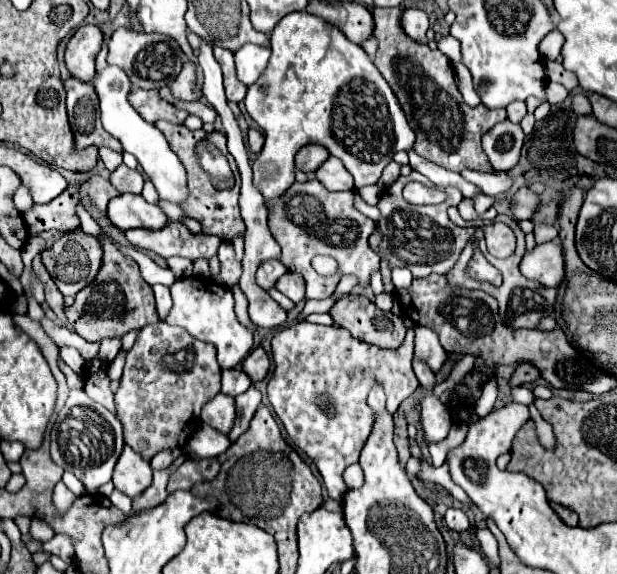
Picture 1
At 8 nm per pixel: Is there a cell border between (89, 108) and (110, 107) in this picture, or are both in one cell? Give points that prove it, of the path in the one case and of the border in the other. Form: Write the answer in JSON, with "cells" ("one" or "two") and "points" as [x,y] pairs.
{"cells":"two","points":[[92,82],[95,86],[96,94],[99,96],[100,122],[102,122],[103,129],[121,142],[123,152]]}

